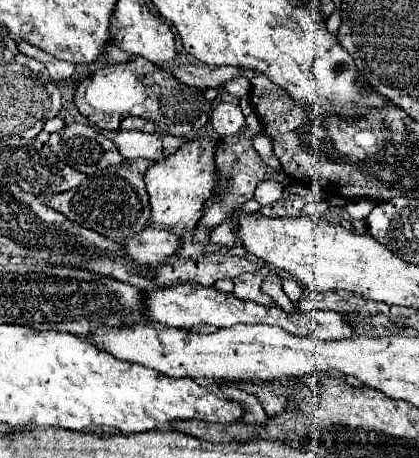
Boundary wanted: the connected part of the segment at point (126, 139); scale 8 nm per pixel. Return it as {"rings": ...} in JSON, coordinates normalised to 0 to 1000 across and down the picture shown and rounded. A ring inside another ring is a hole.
{"rings":[[[282,284],[267,306],[296,345],[382,349],[391,341],[382,293],[348,293],[329,284]]]}

